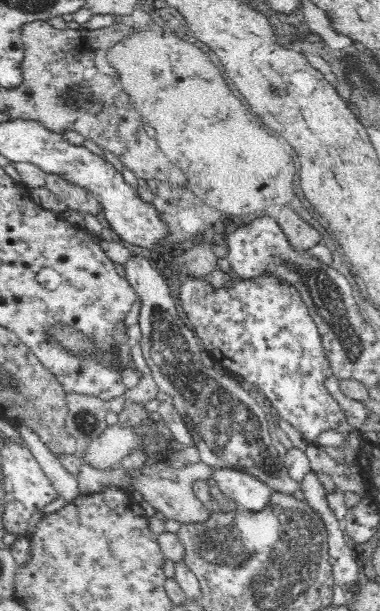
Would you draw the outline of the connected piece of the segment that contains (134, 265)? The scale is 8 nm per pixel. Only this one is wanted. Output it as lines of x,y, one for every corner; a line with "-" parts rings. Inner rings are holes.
130,255
124,266
126,279
134,287
136,297
140,297
141,300
138,318
141,339
138,343
141,346
143,357
150,367
152,378
158,384
159,391
170,397
170,402
175,406
176,411
189,429
194,443
193,446
196,446
200,452
201,462
213,468
246,471
270,485
273,492
293,495
296,490
300,489
300,483
290,478
284,458
280,457
273,447
272,428
267,424
264,426
260,422
260,420
264,420
266,414
249,394
253,386
244,380
239,386
232,375
221,375
213,368
204,366
200,359
200,340
186,327
186,324
178,315
176,307
174,307
176,306
175,299
172,297
170,288
166,285
162,275
150,265
146,258
142,255

